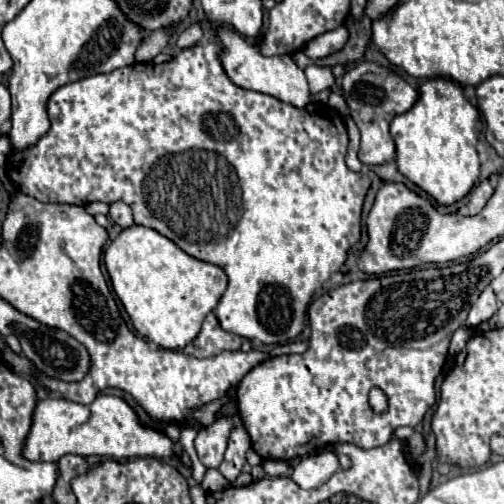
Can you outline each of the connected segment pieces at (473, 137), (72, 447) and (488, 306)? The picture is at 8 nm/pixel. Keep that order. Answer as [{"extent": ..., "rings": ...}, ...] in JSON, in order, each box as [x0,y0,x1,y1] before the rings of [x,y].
[{"extent":[390,76,483,204],"rings":[[[442,76],[428,78],[420,84],[418,92],[420,96],[416,104],[408,112],[398,114],[390,124],[390,134],[396,142],[396,164],[398,164],[398,170],[408,180],[412,180],[430,196],[434,196],[440,204],[452,204],[464,198],[476,180],[479,182],[480,160],[476,146],[479,141],[478,135],[483,129],[480,112],[464,96],[462,86],[450,78],[442,78]]]},{"extent":[24,394,180,462],"rings":[[[102,394],[88,406],[50,396],[36,404],[32,428],[24,444],[24,456],[28,460],[56,462],[66,454],[110,456],[116,460],[154,456],[168,460],[180,456],[180,450],[178,444],[170,440],[164,432],[144,426],[134,408],[118,396]]]},{"extent":[466,286,498,328],"rings":[[[486,286],[486,288],[482,290],[482,294],[478,296],[478,300],[472,304],[472,308],[470,308],[470,312],[468,312],[468,318],[466,318],[466,326],[468,326],[468,328],[480,326],[482,322],[490,320],[496,310],[498,310],[496,296],[494,296],[492,288]]]}]

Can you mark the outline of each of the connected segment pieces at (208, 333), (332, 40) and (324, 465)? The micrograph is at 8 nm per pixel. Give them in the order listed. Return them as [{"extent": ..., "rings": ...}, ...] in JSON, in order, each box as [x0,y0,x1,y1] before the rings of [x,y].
[{"extent":[184,312,242,358],"rings":[[[210,312],[202,324],[200,334],[188,346],[184,346],[184,352],[194,358],[210,358],[220,352],[238,352],[242,340],[242,336],[222,330],[214,312]]]},{"extent":[304,26,348,60],"rings":[[[340,26],[336,30],[330,30],[330,32],[324,32],[320,36],[316,36],[314,40],[310,40],[306,46],[304,46],[304,54],[310,56],[312,60],[316,58],[324,58],[324,56],[330,56],[334,52],[338,52],[348,40],[348,30],[346,26]]]},{"extent":[292,450,340,488],"rings":[[[324,450],[314,456],[306,456],[300,460],[300,464],[292,470],[292,480],[300,488],[318,488],[324,484],[334,472],[340,470],[338,456],[332,450]]]}]

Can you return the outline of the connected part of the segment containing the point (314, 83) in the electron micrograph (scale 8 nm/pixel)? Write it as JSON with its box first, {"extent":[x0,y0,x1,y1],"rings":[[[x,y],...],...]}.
{"extent":[306,66,334,94],"rings":[[[308,66],[306,70],[306,78],[308,78],[308,86],[310,86],[310,94],[318,94],[324,88],[330,88],[334,84],[334,76],[330,68],[320,68],[320,66]]]}

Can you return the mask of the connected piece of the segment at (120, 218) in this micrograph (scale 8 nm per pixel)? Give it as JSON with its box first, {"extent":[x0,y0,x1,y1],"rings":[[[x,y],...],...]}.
{"extent":[110,200,134,228],"rings":[[[120,200],[114,202],[114,204],[110,206],[110,216],[112,216],[112,220],[114,220],[116,224],[122,224],[122,228],[134,224],[134,220],[132,220],[132,210],[130,210],[130,206],[128,206],[126,202],[120,202]]]}

